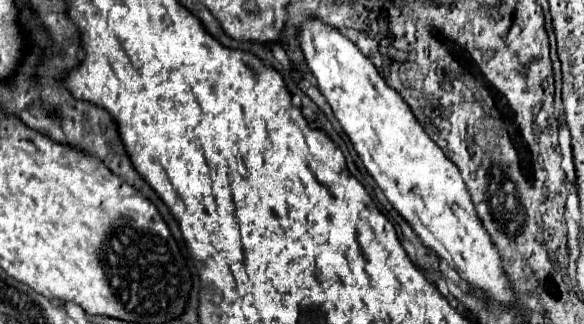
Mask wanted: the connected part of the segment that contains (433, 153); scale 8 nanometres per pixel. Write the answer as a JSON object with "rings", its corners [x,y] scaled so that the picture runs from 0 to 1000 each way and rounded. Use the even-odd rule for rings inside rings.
{"rings":[[[531,49],[531,56],[517,62],[517,74],[510,86],[510,123],[514,123],[521,185],[541,241],[541,265],[548,272],[548,284],[555,290],[562,321],[568,327],[575,370],[582,377],[586,401],[592,407],[592,420],[603,438],[606,463],[613,469],[620,506],[627,512],[627,525],[634,531],[640,562],[651,574],[651,586],[658,593],[664,623],[682,648],[682,660],[692,679],[702,685],[702,698],[709,704],[709,716],[716,722],[723,753],[729,765],[736,765],[743,784],[750,784],[750,796],[764,802],[771,815],[771,827],[777,827],[805,889],[818,889],[832,914],[842,914],[856,932],[873,932],[877,895],[873,895],[870,858],[860,833],[860,802],[856,802],[836,716],[829,710],[822,673],[815,667],[812,630],[805,617],[805,599],[798,586],[798,568],[795,568],[781,506],[774,506],[764,488],[764,475],[733,426],[733,414],[726,407],[719,377],[709,364],[709,352],[702,346],[699,321],[685,302],[685,290],[678,290],[678,278],[661,259],[661,247],[651,235],[651,222],[644,216],[637,185],[630,185],[630,173],[623,173],[616,160],[616,148],[610,136],[603,136],[603,123],[596,123],[586,99],[579,99],[565,74],[551,68],[548,56]]]}

